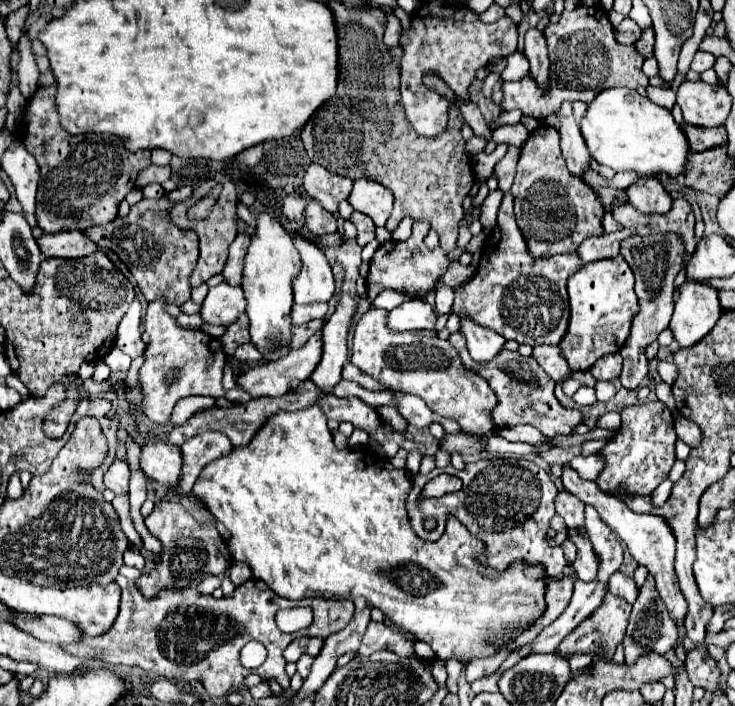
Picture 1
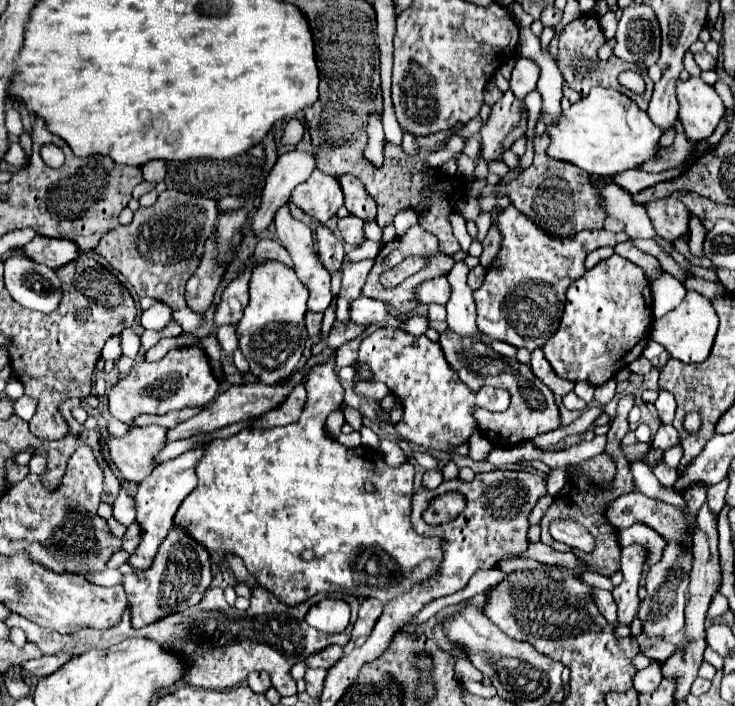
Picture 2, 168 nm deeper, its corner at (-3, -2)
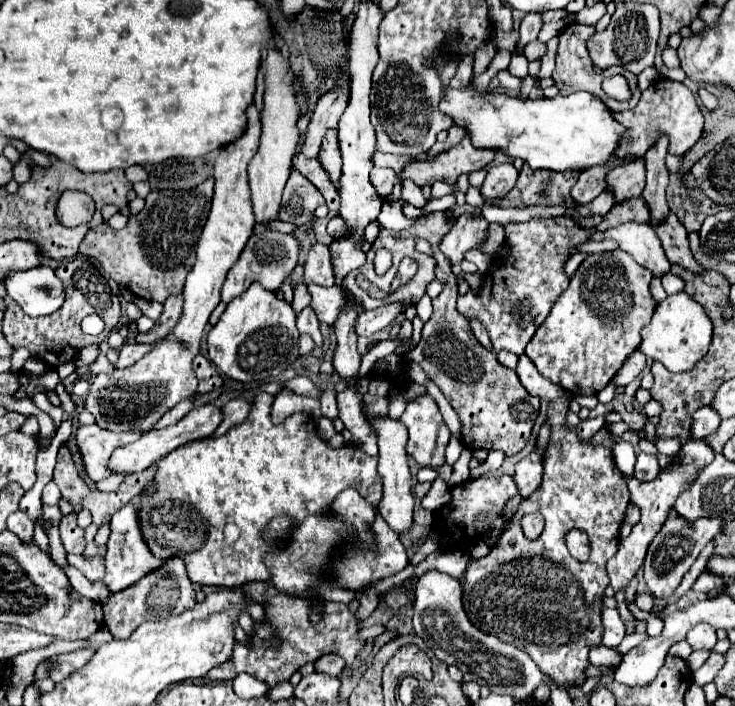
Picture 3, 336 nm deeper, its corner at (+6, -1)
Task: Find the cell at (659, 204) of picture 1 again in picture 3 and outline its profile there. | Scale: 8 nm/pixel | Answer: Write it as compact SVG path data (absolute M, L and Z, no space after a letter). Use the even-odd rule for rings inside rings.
M669 213L669 217L659 223L659 227L655 229L655 233L659 235L661 239L661 245L667 253L667 259L673 263L673 265L679 265L695 275L703 273L705 269L695 261L691 249L689 249L689 241L687 241L687 231L685 227L679 223L679 219Z

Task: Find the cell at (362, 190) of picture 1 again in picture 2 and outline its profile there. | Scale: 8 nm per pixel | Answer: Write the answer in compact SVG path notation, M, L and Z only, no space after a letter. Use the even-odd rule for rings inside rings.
M340 176L338 178L342 190L344 190L344 198L346 198L346 208L350 214L368 220L368 218L376 218L378 206L376 200L368 194L368 190L364 188L364 184L360 182L360 178L356 176Z

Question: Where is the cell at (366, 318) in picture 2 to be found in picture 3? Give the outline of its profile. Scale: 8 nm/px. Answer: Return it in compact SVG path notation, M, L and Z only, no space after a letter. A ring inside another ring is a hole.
M307 285L307 291L311 293L311 309L317 313L317 319L327 325L333 325L339 307L347 301L343 289L339 289L337 285L331 289L319 285Z

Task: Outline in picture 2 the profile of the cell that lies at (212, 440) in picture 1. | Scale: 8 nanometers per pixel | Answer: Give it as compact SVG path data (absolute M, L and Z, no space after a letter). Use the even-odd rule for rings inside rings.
M202 444L198 448L192 448L192 450L180 454L174 460L162 462L160 466L156 466L156 470L150 474L150 478L146 478L140 484L138 494L134 496L134 500L136 500L136 520L142 526L142 540L140 540L140 546L136 548L136 552L130 556L130 564L136 566L138 570L146 570L152 564L160 542L164 540L164 536L168 534L168 530L174 524L174 516L176 516L176 510L180 508L180 502L196 486L196 462L204 454L206 454L206 444Z

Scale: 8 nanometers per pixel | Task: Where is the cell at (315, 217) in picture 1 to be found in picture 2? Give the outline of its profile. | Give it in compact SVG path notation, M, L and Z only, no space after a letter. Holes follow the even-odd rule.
M320 224L316 228L316 240L318 240L318 256L320 256L322 264L328 268L330 274L334 274L340 268L340 262L344 258L342 242L324 224Z

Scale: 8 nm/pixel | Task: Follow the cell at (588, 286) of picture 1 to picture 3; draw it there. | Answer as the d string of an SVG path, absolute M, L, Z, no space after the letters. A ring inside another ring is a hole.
M621 249L605 251L603 255L587 255L571 277L565 293L555 301L547 321L543 321L539 327L539 333L535 333L535 337L529 341L525 355L535 363L543 377L561 385L565 391L573 395L597 395L621 369L623 361L639 347L639 333L643 325L653 317L657 303L649 293L651 277L653 275L647 269L637 265L635 259Z

